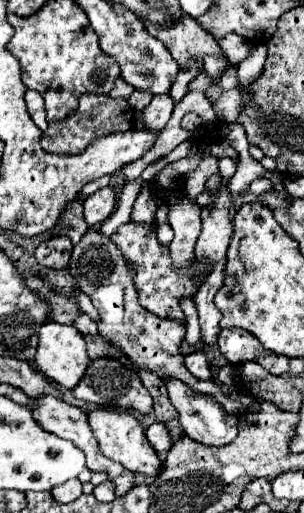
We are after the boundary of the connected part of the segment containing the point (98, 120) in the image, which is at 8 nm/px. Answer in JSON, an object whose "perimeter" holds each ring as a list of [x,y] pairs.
{"perimeter":[[[82,93],[78,97],[78,109],[74,109],[68,117],[60,121],[48,123],[48,129],[42,133],[40,145],[48,153],[74,155],[84,151],[84,147],[100,135],[112,131],[126,131],[128,127],[132,127],[132,117],[134,117],[134,109],[128,105],[126,99],[112,99],[110,95],[98,95],[98,93]]]}

